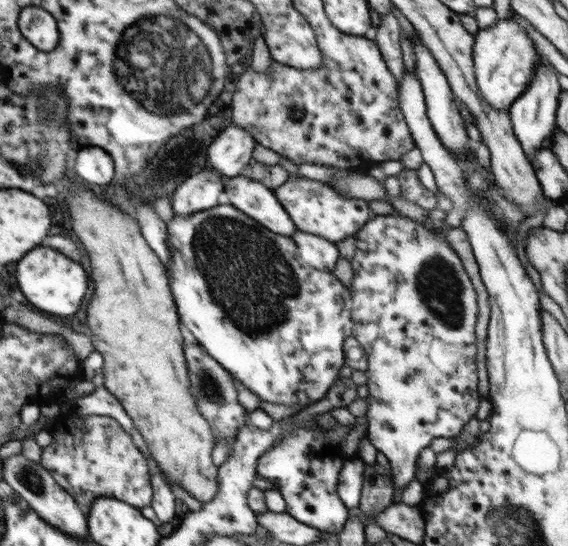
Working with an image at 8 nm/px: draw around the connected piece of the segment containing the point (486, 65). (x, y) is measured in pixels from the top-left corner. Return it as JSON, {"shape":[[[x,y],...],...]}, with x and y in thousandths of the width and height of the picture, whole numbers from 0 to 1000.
{"shape":[[[907,33],[877,35],[873,44],[843,53],[833,84],[833,115],[838,154],[847,174],[866,198],[882,201],[894,201],[898,192],[928,163],[947,115],[961,115],[968,123],[961,106],[949,99],[947,86],[942,84],[935,64],[921,48],[914,46],[914,40],[907,38]]]}

